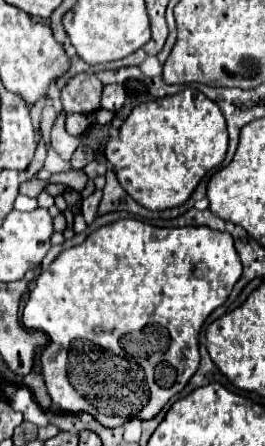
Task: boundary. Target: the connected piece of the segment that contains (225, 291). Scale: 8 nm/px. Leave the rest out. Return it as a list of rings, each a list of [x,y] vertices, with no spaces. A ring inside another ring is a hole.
[[[119,219],[115,223],[103,225],[97,231],[93,231],[81,245],[65,249],[39,275],[39,279],[35,281],[35,287],[29,293],[29,301],[23,309],[23,315],[21,315],[21,321],[27,329],[43,331],[49,339],[47,347],[41,353],[41,375],[45,379],[45,385],[47,385],[47,391],[49,391],[53,405],[57,405],[61,411],[67,411],[67,413],[91,413],[105,427],[119,427],[125,421],[129,421],[131,417],[153,419],[165,407],[165,403],[171,397],[175,397],[187,385],[191,375],[197,371],[197,367],[199,367],[199,343],[197,343],[199,329],[201,329],[203,321],[217,307],[221,307],[227,301],[235,281],[241,277],[241,271],[243,271],[243,263],[239,261],[239,253],[235,249],[233,237],[227,231],[215,231],[215,229],[211,231],[207,225],[199,225],[199,227],[189,225],[189,227],[165,229],[165,227],[153,227],[153,225],[141,223],[137,219]],[[93,345],[115,353],[123,361],[109,361],[107,357],[93,357]]]

